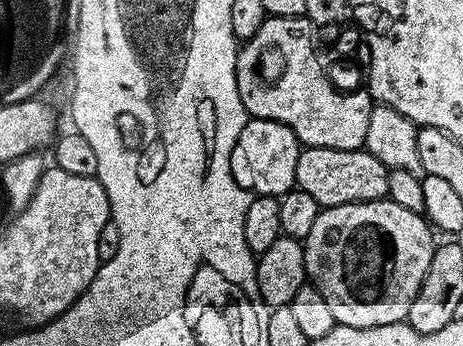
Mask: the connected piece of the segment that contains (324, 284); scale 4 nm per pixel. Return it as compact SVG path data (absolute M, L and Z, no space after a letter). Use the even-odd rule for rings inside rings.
M391 199L351 202L334 208L322 208L305 239L305 275L308 283L323 294L323 302L331 310L334 321L343 326L370 328L400 324L419 294L419 286L431 266L435 247L434 229L424 215L406 210Z

